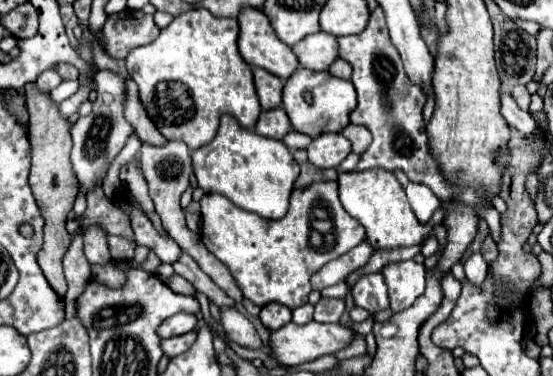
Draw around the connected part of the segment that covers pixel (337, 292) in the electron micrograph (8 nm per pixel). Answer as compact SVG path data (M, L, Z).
M342 280L340 284L334 284L330 288L324 288L322 290L322 296L328 296L328 298L344 298L346 292L348 292L348 284L346 284L346 280Z

